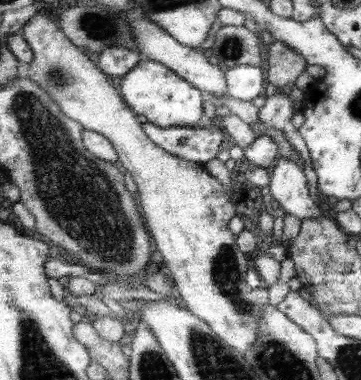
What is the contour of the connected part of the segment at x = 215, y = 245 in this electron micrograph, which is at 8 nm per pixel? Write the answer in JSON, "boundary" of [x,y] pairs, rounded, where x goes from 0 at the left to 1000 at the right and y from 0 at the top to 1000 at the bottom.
{"boundary":[[[100,42],[89,58],[72,63],[61,89],[72,95],[72,111],[94,137],[94,163],[83,168],[78,205],[105,221],[144,263],[161,268],[177,305],[222,321],[238,342],[288,353],[316,374],[332,405],[338,447],[355,453],[388,495],[388,516],[377,526],[388,532],[404,589],[416,595],[438,679],[449,684],[454,711],[465,711],[482,732],[499,779],[515,789],[515,811],[565,847],[576,847],[593,879],[648,911],[659,926],[681,932],[687,921],[698,921],[715,900],[715,858],[720,837],[731,832],[731,800],[742,800],[742,758],[698,758],[687,747],[698,674],[665,658],[659,621],[637,600],[637,584],[654,574],[654,563],[670,558],[654,558],[654,537],[643,532],[643,521],[626,516],[620,489],[571,453],[565,432],[510,421],[438,384],[404,353],[393,321],[382,321],[377,311],[377,295],[360,289],[355,268],[338,258],[338,242],[327,242],[327,232],[299,211],[299,195],[283,189],[283,179],[260,168],[227,126],[211,126],[177,89],[177,79],[161,74],[161,63],[150,63],[133,42]]]}

